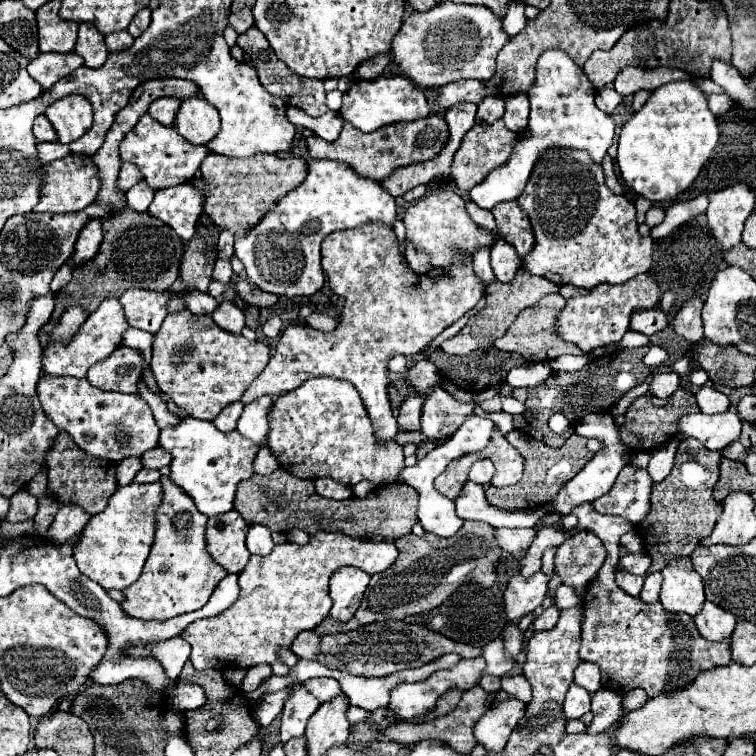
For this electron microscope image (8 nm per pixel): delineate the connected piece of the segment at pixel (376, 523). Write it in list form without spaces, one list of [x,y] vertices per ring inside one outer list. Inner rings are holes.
[[[278,468],[276,472],[268,476],[254,474],[250,480],[240,482],[234,508],[242,514],[242,518],[248,524],[264,524],[272,532],[288,532],[292,528],[300,528],[308,534],[322,530],[334,532],[342,530],[350,536],[368,536],[368,538],[382,538],[382,540],[396,540],[398,536],[404,536],[412,530],[412,526],[418,522],[416,508],[418,508],[418,496],[408,484],[394,482],[382,488],[374,488],[366,498],[348,498],[344,502],[328,500],[316,494],[314,480],[304,480],[298,476],[292,476],[288,470]],[[268,504],[278,504],[278,512],[274,516],[266,514],[264,508]]]

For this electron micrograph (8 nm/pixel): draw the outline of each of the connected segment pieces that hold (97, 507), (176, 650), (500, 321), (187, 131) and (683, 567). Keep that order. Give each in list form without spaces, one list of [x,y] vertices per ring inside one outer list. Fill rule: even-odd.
[[[60,432],[52,452],[46,456],[48,460],[48,488],[56,492],[56,498],[60,502],[72,502],[80,504],[88,514],[98,514],[106,508],[110,496],[116,492],[116,464],[100,458],[92,458],[86,452],[82,452],[74,440],[66,434]]]
[[[174,636],[172,640],[162,640],[156,644],[144,644],[144,642],[136,642],[130,644],[126,648],[128,656],[152,656],[160,662],[160,666],[164,668],[166,676],[170,680],[176,680],[180,676],[180,670],[184,666],[184,662],[190,656],[190,644],[182,638],[182,636]]]
[[[520,268],[518,274],[508,282],[508,284],[502,284],[498,280],[492,280],[486,288],[486,306],[476,312],[468,324],[456,334],[452,336],[450,340],[446,340],[442,344],[442,350],[446,354],[458,354],[458,356],[466,356],[478,348],[488,348],[494,344],[496,338],[504,336],[504,332],[512,326],[512,322],[516,320],[516,316],[526,308],[526,306],[532,306],[536,304],[540,298],[544,298],[546,294],[552,294],[552,292],[560,292],[560,286],[558,284],[552,284],[550,280],[544,280],[540,276],[532,276],[526,268]]]
[[[192,96],[182,100],[174,118],[174,128],[192,144],[208,144],[220,130],[220,116],[208,100]]]
[[[676,558],[664,570],[660,602],[666,612],[684,612],[696,616],[704,606],[704,586],[690,558]]]

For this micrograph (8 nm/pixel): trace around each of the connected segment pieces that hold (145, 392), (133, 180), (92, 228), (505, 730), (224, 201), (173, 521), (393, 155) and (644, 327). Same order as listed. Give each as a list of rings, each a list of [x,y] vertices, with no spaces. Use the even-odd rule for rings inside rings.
[[[142,380],[138,382],[138,388],[140,388],[140,396],[152,408],[152,414],[154,414],[154,420],[156,420],[158,428],[168,428],[168,426],[176,426],[178,424],[178,416],[170,414],[168,408],[166,408],[166,402],[158,394],[154,394]]]
[[[124,162],[122,168],[120,168],[120,174],[118,174],[116,184],[118,184],[118,188],[120,188],[122,192],[128,192],[128,190],[130,190],[132,186],[136,186],[140,180],[142,180],[140,170],[138,170],[134,164]]]
[[[90,220],[78,236],[76,252],[72,256],[74,266],[76,264],[86,264],[88,260],[92,260],[92,256],[96,256],[96,252],[100,250],[102,238],[104,238],[102,236],[102,222],[100,220]]]
[[[502,700],[492,704],[474,726],[476,740],[488,751],[502,752],[514,724],[518,724],[524,712],[526,706],[520,700]]]
[[[208,154],[200,166],[200,174],[206,184],[204,212],[212,218],[212,222],[220,230],[228,230],[236,238],[236,236],[246,236],[250,232],[250,228],[254,228],[266,216],[266,212],[282,196],[288,194],[288,190],[302,184],[308,174],[308,168],[302,158],[292,156],[292,154],[268,154],[268,156],[252,156],[252,158],[228,158],[228,156],[220,156],[220,154]]]
[[[162,476],[160,484],[162,504],[156,510],[154,544],[144,564],[142,576],[134,584],[124,588],[124,600],[120,602],[120,606],[126,616],[164,622],[168,618],[202,608],[216,584],[226,576],[226,572],[206,552],[204,532],[208,516],[198,512],[194,500],[180,486],[172,484],[168,476]]]
[[[430,114],[430,116],[414,120],[414,122],[396,122],[392,126],[384,126],[372,134],[364,134],[358,128],[352,128],[352,124],[344,122],[340,138],[334,144],[324,142],[318,136],[308,138],[308,152],[314,158],[330,158],[330,160],[348,162],[360,176],[380,182],[400,166],[416,164],[416,162],[428,160],[432,156],[438,156],[446,142],[448,142],[446,120],[440,114]]]
[[[664,292],[660,302],[652,308],[652,310],[638,310],[632,314],[632,320],[630,320],[630,330],[634,332],[642,332],[646,336],[652,336],[660,330],[664,330],[668,326],[668,312],[674,304],[676,296],[674,292]]]

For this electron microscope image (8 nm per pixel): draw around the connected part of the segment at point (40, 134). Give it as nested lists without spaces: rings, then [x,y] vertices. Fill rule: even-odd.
[[[38,116],[36,118],[34,136],[36,136],[38,142],[56,142],[56,132],[54,132],[50,120],[46,120],[46,116]]]

